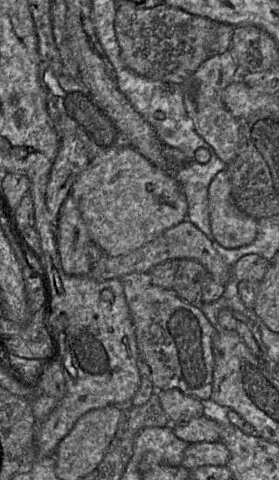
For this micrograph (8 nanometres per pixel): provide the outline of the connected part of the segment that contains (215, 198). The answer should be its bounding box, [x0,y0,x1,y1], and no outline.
[208,169,258,249]

